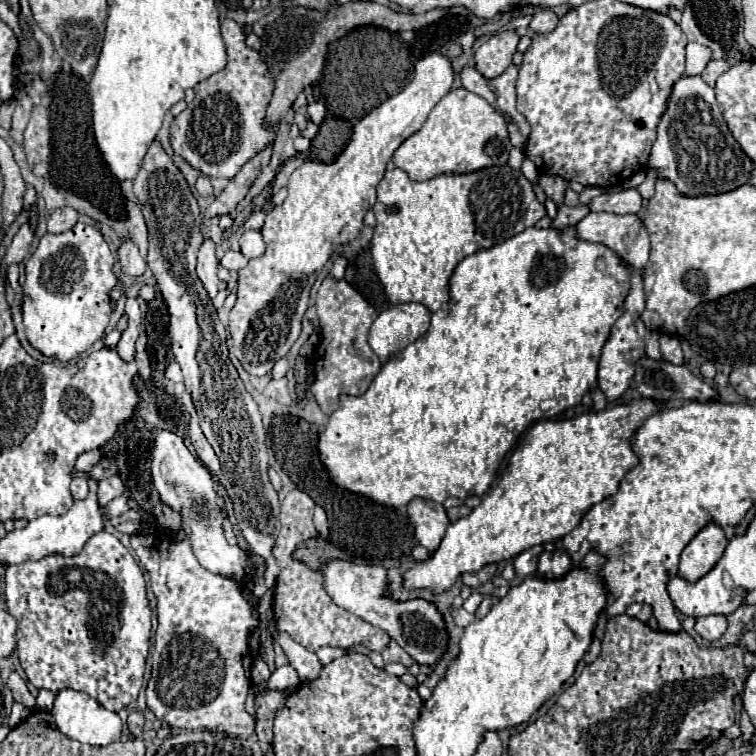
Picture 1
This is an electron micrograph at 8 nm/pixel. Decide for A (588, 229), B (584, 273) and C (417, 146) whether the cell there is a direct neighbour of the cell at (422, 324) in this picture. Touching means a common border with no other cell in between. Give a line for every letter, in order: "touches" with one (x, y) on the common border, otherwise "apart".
A: apart
B: touches (411, 342)
C: apart

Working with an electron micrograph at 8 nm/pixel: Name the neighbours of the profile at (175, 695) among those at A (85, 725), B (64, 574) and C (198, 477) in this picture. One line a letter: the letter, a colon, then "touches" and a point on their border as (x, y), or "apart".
A: apart
B: touches (137, 560)
C: touches (203, 566)

